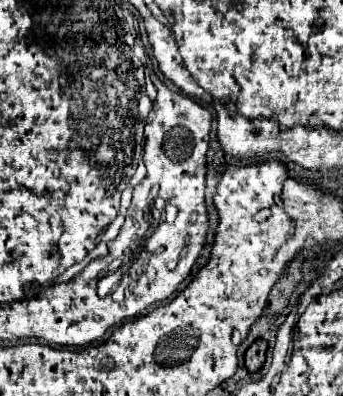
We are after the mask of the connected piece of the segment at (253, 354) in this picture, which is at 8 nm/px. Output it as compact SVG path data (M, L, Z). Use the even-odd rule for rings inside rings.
M258 339L258 341L254 341L254 345L250 345L250 349L244 355L246 369L250 373L260 371L260 367L264 365L264 359L266 359L266 341L264 339Z

